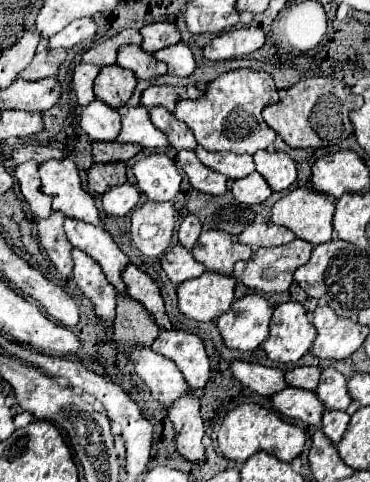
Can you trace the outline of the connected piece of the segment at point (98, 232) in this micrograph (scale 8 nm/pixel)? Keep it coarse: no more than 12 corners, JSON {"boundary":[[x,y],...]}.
{"boundary":[[66,218],[72,246],[92,256],[118,292],[120,272],[130,262],[110,232]]}

